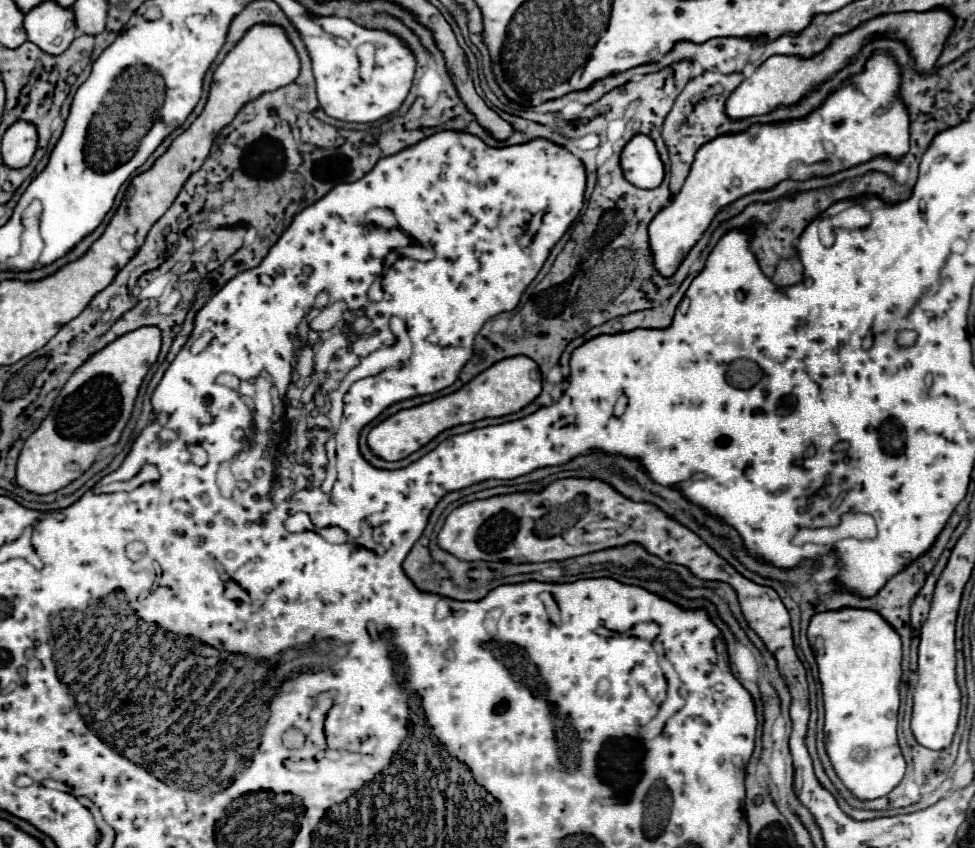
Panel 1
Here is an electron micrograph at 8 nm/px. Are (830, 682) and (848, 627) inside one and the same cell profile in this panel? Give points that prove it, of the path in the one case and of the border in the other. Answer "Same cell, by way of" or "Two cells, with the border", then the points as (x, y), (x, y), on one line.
Same cell, by way of (842, 660)

